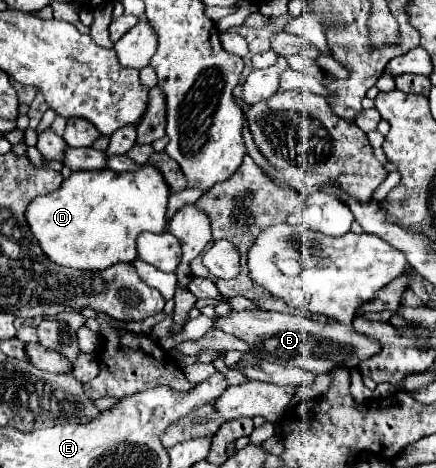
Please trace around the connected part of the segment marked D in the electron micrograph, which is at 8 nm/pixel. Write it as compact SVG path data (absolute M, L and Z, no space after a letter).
M149 163L141 165L135 173L115 173L109 169L73 171L71 177L65 179L57 191L33 199L25 209L25 219L41 251L45 251L45 255L53 263L81 271L103 271L115 263L129 263L135 259L135 239L139 233L161 233L167 227L167 199L169 187L163 175Z

